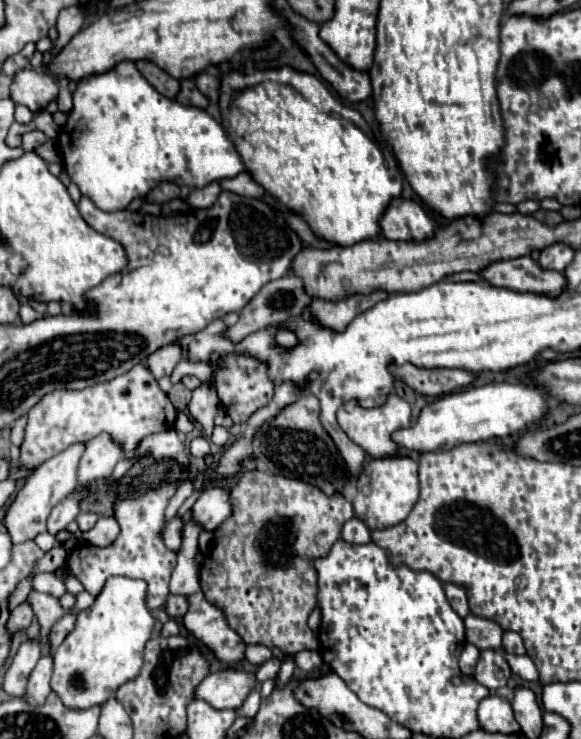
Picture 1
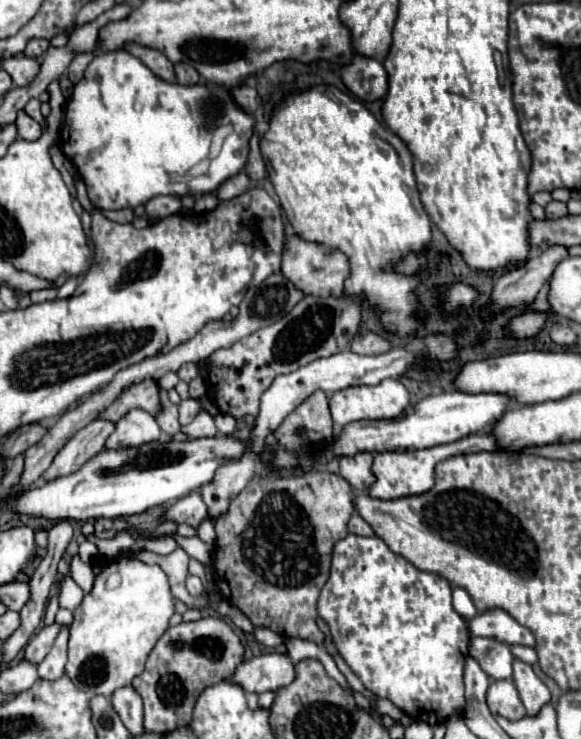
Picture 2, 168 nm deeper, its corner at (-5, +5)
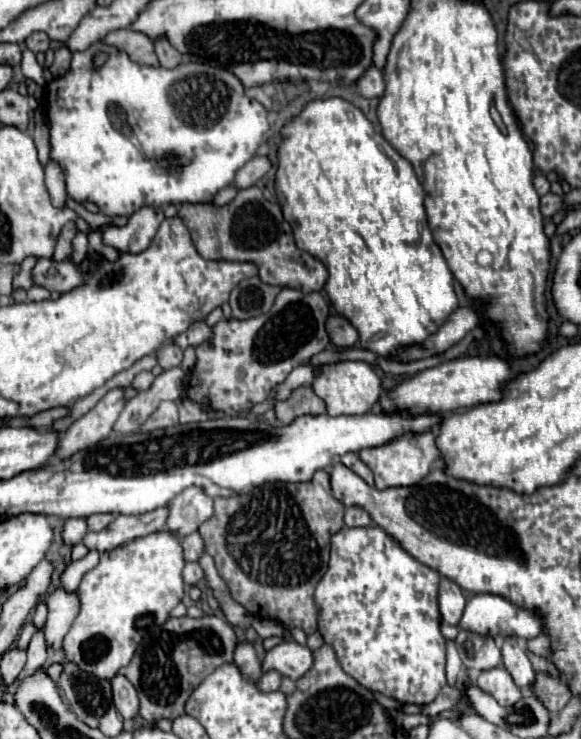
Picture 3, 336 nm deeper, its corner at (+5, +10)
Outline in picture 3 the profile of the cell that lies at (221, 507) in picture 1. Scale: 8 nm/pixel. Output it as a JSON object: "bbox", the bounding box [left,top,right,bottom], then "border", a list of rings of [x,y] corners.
{"bbox":[84,508,166,552],"border":[[[156,508],[146,514],[138,516],[124,516],[118,514],[116,520],[108,524],[108,528],[100,532],[88,532],[84,538],[84,546],[88,550],[98,550],[98,552],[112,552],[136,538],[144,538],[148,534],[160,532],[166,528],[166,508]]]}

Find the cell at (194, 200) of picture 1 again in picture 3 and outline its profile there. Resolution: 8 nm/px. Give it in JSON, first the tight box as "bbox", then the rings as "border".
{"bbox":[236,156,272,188],"border":[[[258,156],[258,158],[254,158],[254,160],[250,160],[244,168],[240,168],[238,170],[238,174],[236,174],[236,188],[250,188],[250,186],[254,186],[268,170],[272,168],[272,162],[266,158],[266,156]]]}

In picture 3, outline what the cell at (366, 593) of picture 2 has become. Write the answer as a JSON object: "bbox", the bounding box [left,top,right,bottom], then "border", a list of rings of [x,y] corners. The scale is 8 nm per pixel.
{"bbox":[314,526,446,704],"border":[[[380,526],[342,528],[334,534],[330,566],[318,582],[314,600],[318,606],[318,630],[324,642],[334,646],[342,670],[368,690],[402,704],[430,704],[446,684],[446,640],[440,634],[438,582],[440,574],[436,570],[410,556]]]}

